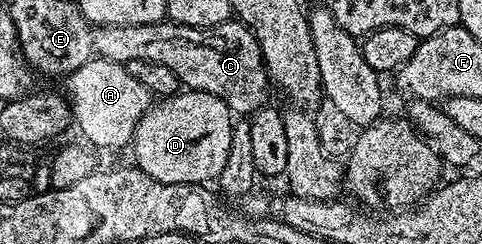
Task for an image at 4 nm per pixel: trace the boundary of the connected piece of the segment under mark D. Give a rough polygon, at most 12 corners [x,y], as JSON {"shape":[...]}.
{"shape":[[179,91],[134,132],[137,168],[160,183],[213,182],[230,108]]}

